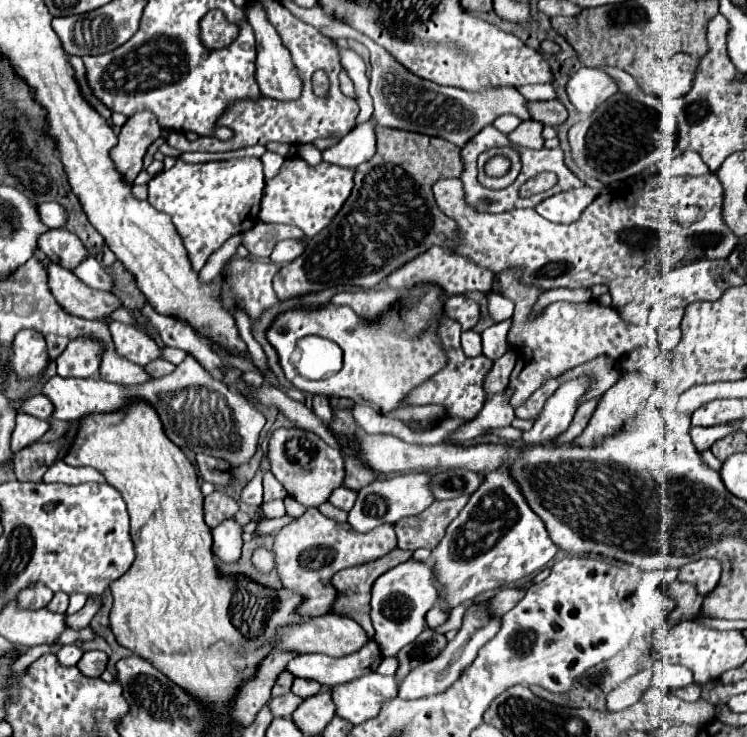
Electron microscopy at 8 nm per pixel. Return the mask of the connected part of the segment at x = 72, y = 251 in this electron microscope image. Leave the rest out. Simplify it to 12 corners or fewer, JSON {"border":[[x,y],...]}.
{"border":[[49,229],[37,247],[65,269],[87,257],[81,241],[67,231]]}

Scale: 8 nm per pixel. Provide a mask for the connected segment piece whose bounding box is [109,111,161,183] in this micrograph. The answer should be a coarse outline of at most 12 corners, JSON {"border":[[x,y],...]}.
{"border":[[153,113],[127,119],[109,153],[125,181],[135,181],[161,127]]}

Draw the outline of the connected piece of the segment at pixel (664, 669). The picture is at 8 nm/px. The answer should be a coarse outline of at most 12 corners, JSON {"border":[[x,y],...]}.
{"border":[[653,665],[671,689],[693,683],[693,673],[681,665]]}

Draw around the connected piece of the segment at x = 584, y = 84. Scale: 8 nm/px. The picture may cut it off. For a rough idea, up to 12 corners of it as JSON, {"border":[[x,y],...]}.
{"border":[[581,67],[567,97],[583,117],[615,93],[601,69]]}

